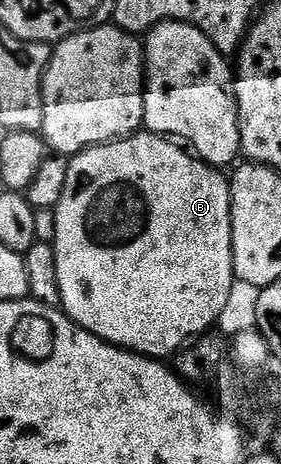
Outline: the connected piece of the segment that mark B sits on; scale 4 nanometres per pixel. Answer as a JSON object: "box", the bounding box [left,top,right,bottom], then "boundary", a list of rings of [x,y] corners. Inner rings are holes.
{"box":[53,131,237,359],"boundary":[[[146,131],[74,154],[69,160],[69,175],[65,178],[61,203],[57,203],[54,210],[57,231],[53,244],[57,255],[57,283],[62,312],[78,328],[89,331],[94,337],[100,337],[108,345],[118,345],[120,349],[152,359],[167,359],[170,353],[178,354],[192,339],[204,336],[210,330],[207,328],[226,311],[231,301],[231,288],[237,285],[231,250],[231,182],[219,173],[222,172],[216,166],[206,165],[182,144]]]}

